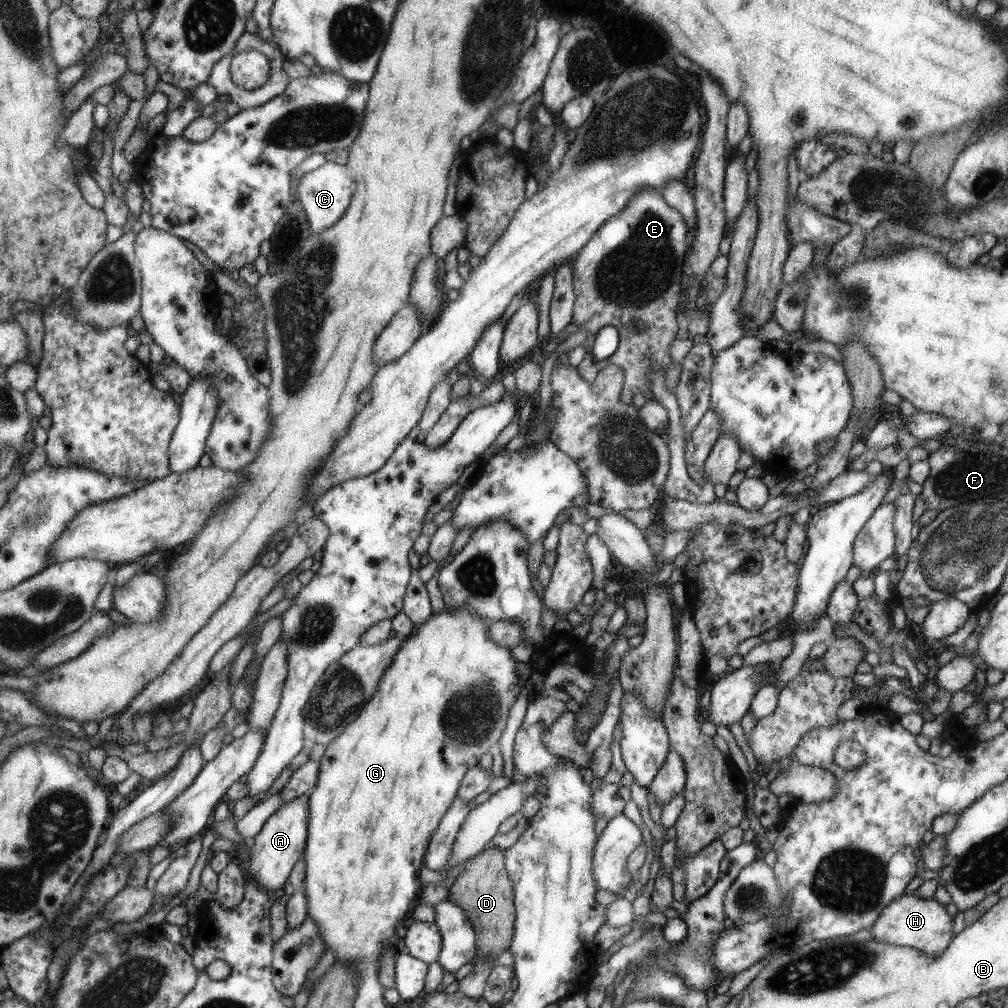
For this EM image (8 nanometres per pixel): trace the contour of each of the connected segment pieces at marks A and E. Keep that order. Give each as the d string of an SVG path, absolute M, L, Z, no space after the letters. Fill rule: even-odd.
M305 793L290 800L287 804L283 803L278 810L273 812L267 820L265 820L261 829L254 836L254 842L251 846L251 855L249 856L249 864L246 864L248 874L245 880L253 881L265 890L271 890L279 893L281 886L286 882L286 878L290 873L291 867L302 856L306 848L307 823L309 823L309 794Z
M647 187L646 191L635 193L634 198L617 215L607 219L594 232L586 246L570 261L572 271L575 272L574 319L571 322L586 334L586 340L582 345L585 355L576 367L577 374L586 383L591 384L602 368L610 365L618 366L624 374L620 388L621 400L619 400L623 404L631 405L631 398L637 393L646 397L650 395L646 374L653 365L661 365L665 370L672 364L667 348L677 332L675 314L677 314L677 304L680 304L683 287L681 264L685 262L687 244L689 244L687 226L681 214L663 202L658 190ZM603 326L613 326L617 330L618 345L608 358L595 362L591 355L593 337Z

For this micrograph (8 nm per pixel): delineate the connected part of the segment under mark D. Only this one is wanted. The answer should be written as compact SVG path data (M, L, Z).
M486 848L464 864L463 870L449 887L447 900L458 904L474 927L479 954L475 957L483 957L482 954L497 954L501 948L509 948L510 940L514 934L514 883L506 871L505 860L505 852L500 848Z

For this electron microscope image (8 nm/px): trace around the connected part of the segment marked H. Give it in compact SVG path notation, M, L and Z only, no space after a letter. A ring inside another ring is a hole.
M913 893L898 896L893 902L887 903L881 915L869 928L876 941L900 947L909 947L926 953L927 956L939 956L948 947L951 940L951 916L945 912L935 897L922 899Z

